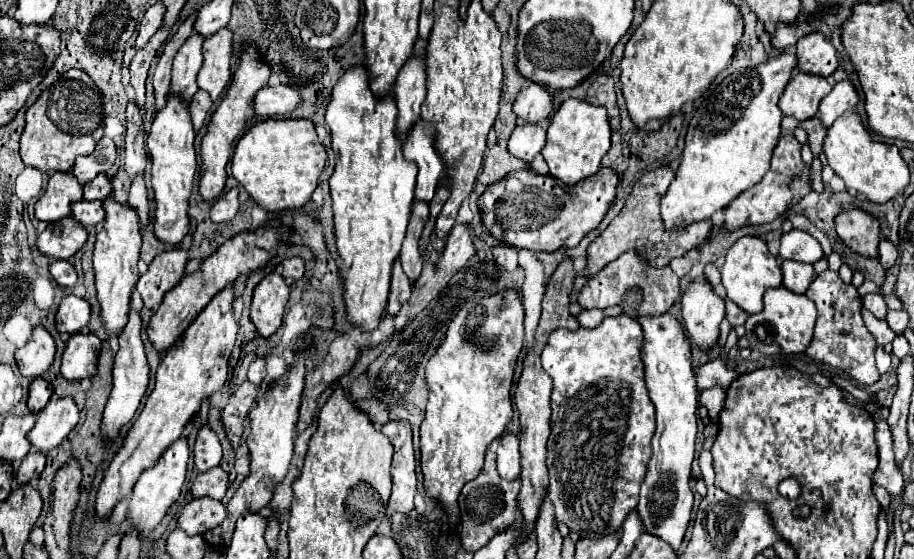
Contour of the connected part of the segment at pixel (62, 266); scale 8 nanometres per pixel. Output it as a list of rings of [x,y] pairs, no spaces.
[[[53,261],[49,271],[59,287],[73,287],[77,283],[77,271],[69,261]]]

